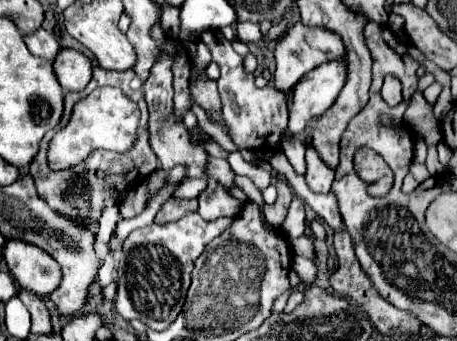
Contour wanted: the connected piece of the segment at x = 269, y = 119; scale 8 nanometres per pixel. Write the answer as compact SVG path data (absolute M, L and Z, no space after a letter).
M206 30L200 34L201 39L208 46L210 53L212 48L216 48L212 60L219 66L220 72L222 71L222 76L218 80L218 90L222 98L222 112L224 112L224 124L226 124L228 136L234 140L236 146L246 148L246 150L256 150L256 152L276 150L288 124L286 94L278 92L272 86L256 88L254 76L244 72L242 58L219 30Z

